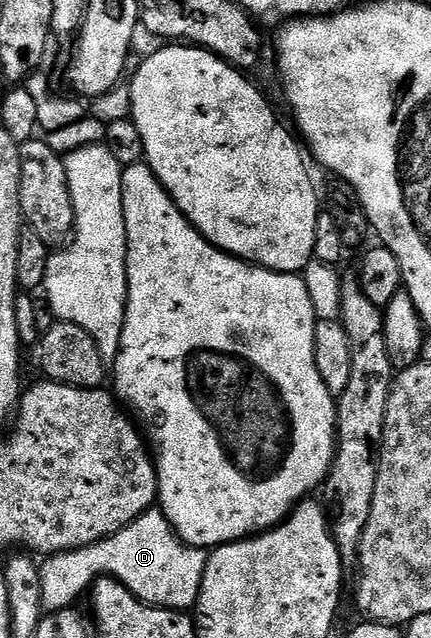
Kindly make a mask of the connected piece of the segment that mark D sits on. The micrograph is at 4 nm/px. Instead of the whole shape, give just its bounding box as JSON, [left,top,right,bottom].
[38,507,207,613]

